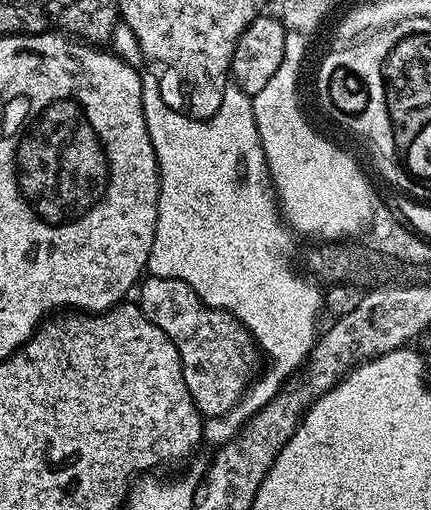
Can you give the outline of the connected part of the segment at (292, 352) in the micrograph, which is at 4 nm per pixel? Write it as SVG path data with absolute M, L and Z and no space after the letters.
M229 85L225 89L222 104L213 116L193 118L191 122L185 123L188 117L185 114L177 119L176 111L174 115L169 115L169 119L153 119L151 145L155 149L159 172L157 228L153 248L195 249L195 255L201 257L203 265L203 283L198 297L210 307L220 307L238 316L256 338L267 337L265 347L273 354L273 368L250 386L245 398L224 417L210 418L204 424L204 438L221 441L230 434L228 431L232 427L240 428L250 416L260 411L265 402L277 394L285 380L298 370L302 361L308 359L315 342L313 318L317 315L321 295L307 280L289 275L289 267L283 258L267 255L277 247L279 213L275 208L274 196L267 186L265 154L257 132L252 98L237 90L236 86Z

